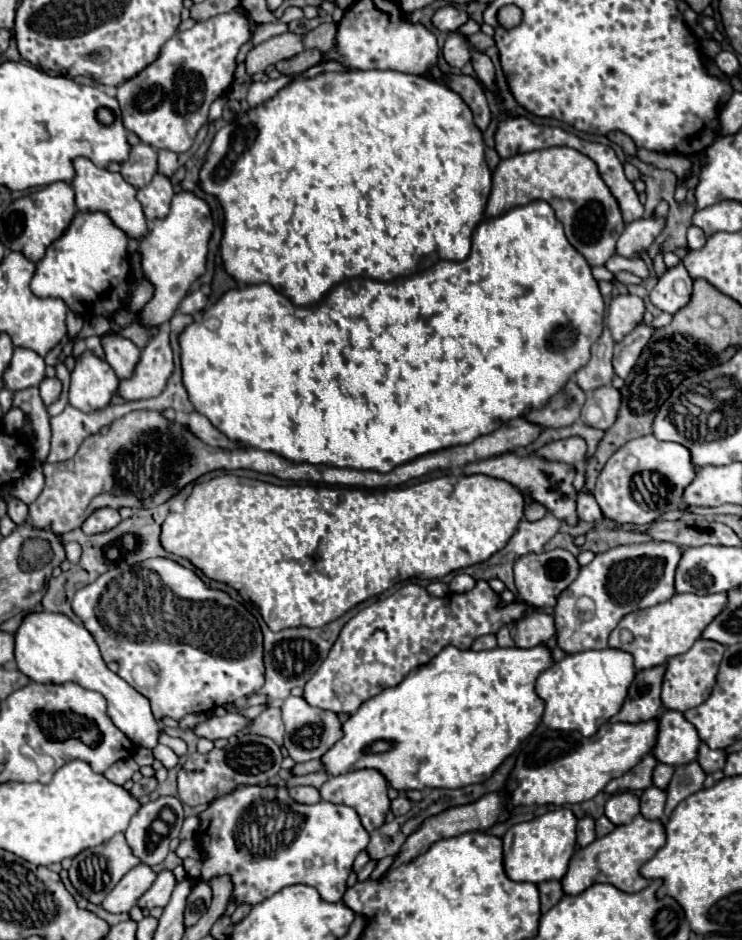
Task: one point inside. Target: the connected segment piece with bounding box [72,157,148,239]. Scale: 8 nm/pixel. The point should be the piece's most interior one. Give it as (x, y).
(97, 189)

